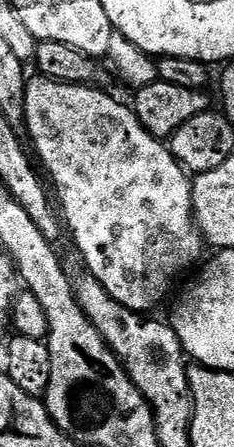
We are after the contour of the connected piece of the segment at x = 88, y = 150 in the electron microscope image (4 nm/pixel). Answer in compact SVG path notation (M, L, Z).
M40 74L34 77L25 85L23 128L35 156L37 151L39 164L41 159L40 167L55 193L64 225L77 243L76 251L115 302L138 314L152 313L156 304L172 294L177 279L202 263L203 237L193 218L190 173L162 141L141 125L128 103L120 104L97 86L64 84Z

